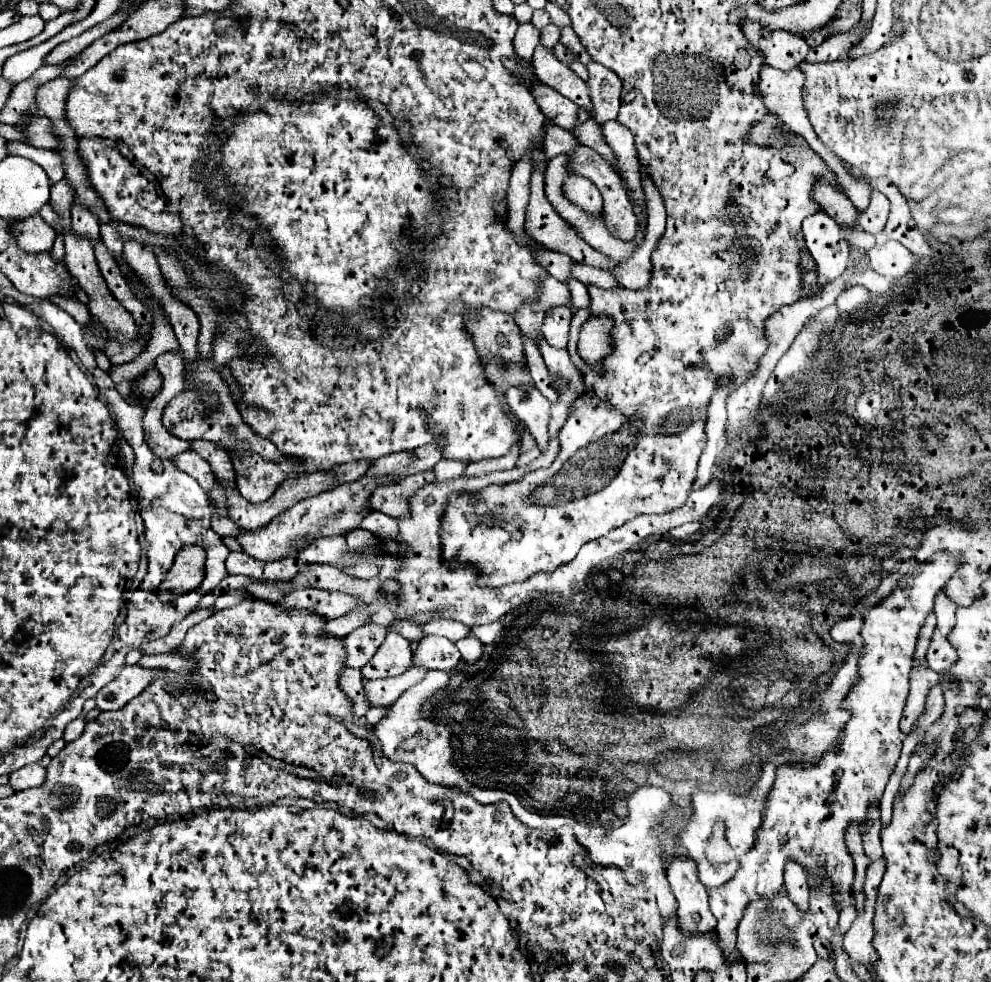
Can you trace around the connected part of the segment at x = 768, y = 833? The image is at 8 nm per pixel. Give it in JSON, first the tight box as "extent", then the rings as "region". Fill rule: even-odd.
{"extent":[708,552,960,958],"region":[[[938,552],[934,562],[926,564],[912,564],[910,572],[898,580],[898,586],[892,590],[890,596],[886,596],[876,606],[866,608],[864,612],[864,624],[860,630],[860,636],[864,640],[860,648],[860,678],[850,688],[848,696],[842,700],[842,708],[850,712],[850,720],[842,728],[836,744],[832,750],[826,750],[814,764],[808,766],[792,766],[782,764],[776,768],[776,780],[772,784],[772,790],[768,792],[768,798],[764,800],[764,812],[762,812],[762,826],[756,832],[756,844],[752,850],[748,850],[742,856],[740,868],[732,880],[720,888],[708,890],[710,896],[710,908],[714,918],[718,920],[716,934],[720,936],[720,946],[730,958],[740,958],[740,952],[736,950],[736,926],[742,918],[744,906],[760,896],[774,896],[782,888],[782,874],[784,874],[784,862],[786,858],[794,858],[800,866],[808,868],[808,872],[820,874],[818,866],[826,864],[826,872],[830,880],[834,882],[834,898],[836,904],[842,906],[850,898],[850,888],[854,882],[854,860],[844,844],[844,832],[852,820],[864,822],[866,810],[870,804],[878,804],[880,796],[884,792],[884,786],[894,770],[894,764],[900,756],[904,734],[898,728],[902,710],[906,706],[906,698],[910,692],[910,668],[912,668],[912,656],[918,642],[920,628],[924,626],[926,616],[934,610],[934,596],[940,588],[944,588],[946,580],[950,580],[960,570],[960,556],[952,556],[948,552]]]}

